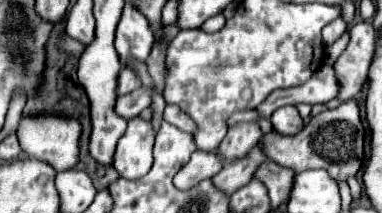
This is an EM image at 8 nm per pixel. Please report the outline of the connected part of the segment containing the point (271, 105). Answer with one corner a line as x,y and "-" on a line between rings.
323,65
319,68
306,84
294,89
280,89
276,93
272,93
260,107
260,115
264,119
270,119
270,115
284,107
284,105
298,105
298,103
328,103
332,99
336,99
340,87
335,77
332,65

